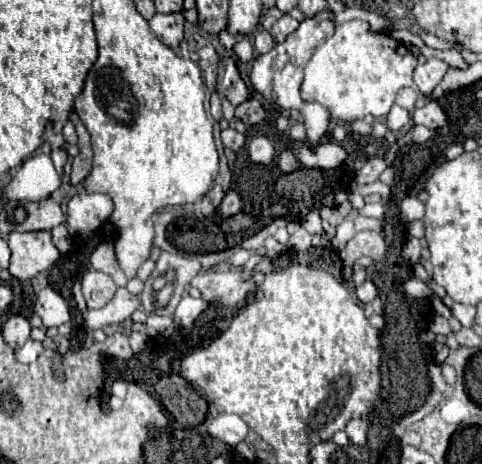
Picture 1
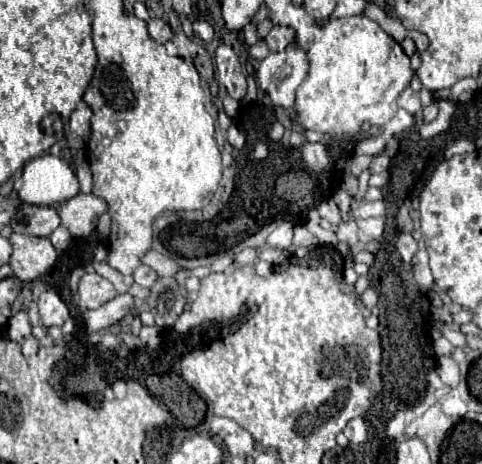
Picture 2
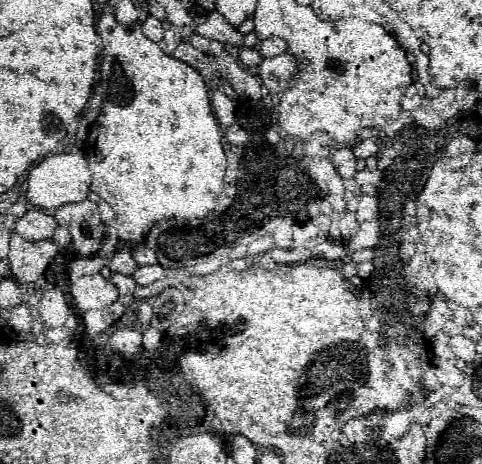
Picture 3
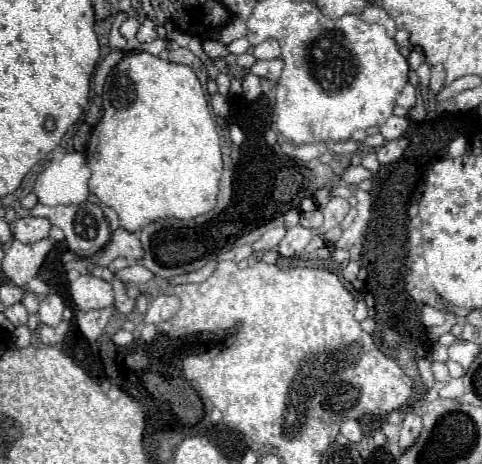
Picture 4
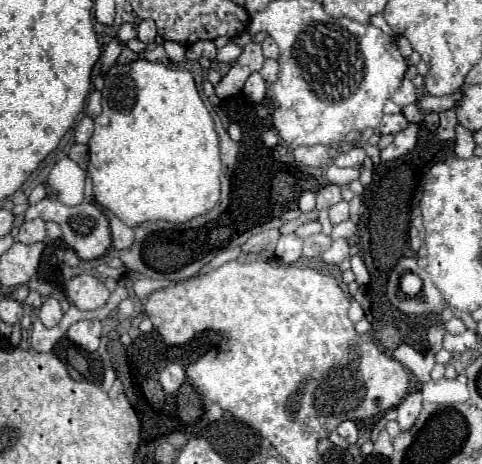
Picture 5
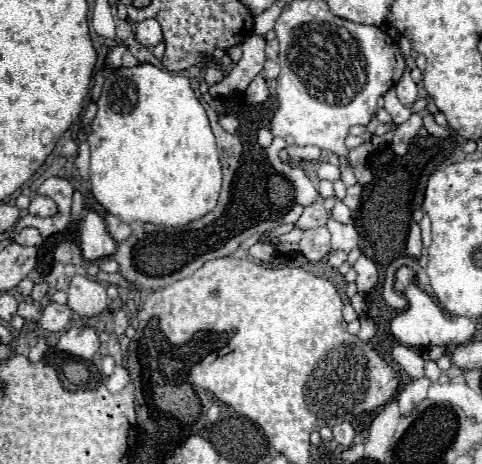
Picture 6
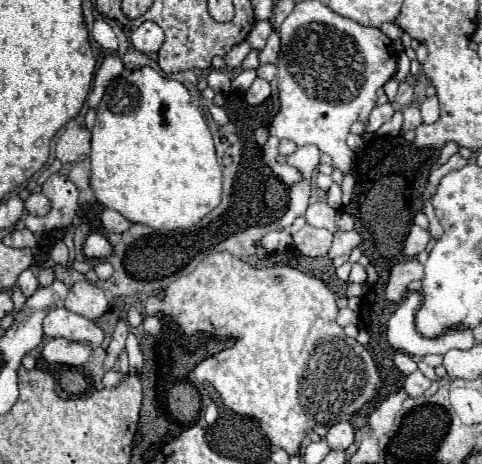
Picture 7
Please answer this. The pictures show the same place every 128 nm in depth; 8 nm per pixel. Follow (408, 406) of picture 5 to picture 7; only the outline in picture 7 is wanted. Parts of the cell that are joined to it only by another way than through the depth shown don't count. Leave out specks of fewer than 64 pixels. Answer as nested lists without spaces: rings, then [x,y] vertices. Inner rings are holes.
[[[414,372],[414,374],[410,374],[410,376],[406,376],[406,380],[404,380],[404,390],[406,390],[406,394],[410,396],[410,398],[418,398],[418,396],[422,396],[428,388],[430,388],[430,380],[422,374],[422,372]]]

